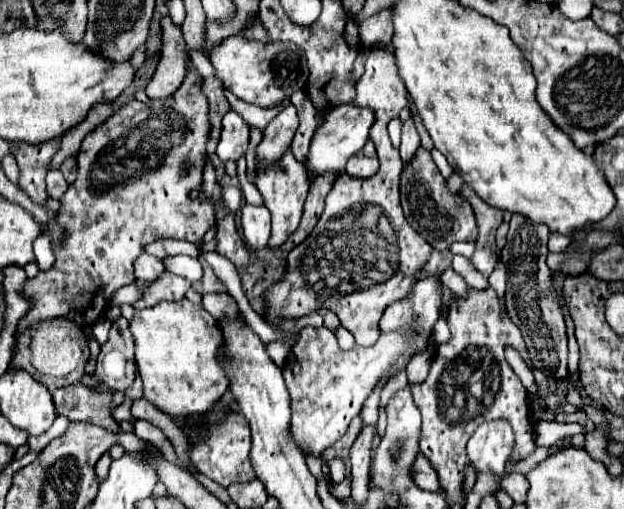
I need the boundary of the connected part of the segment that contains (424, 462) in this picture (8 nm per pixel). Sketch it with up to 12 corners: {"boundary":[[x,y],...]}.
{"boundary":[[420,453],[412,477],[424,491],[440,491],[434,467]]}

